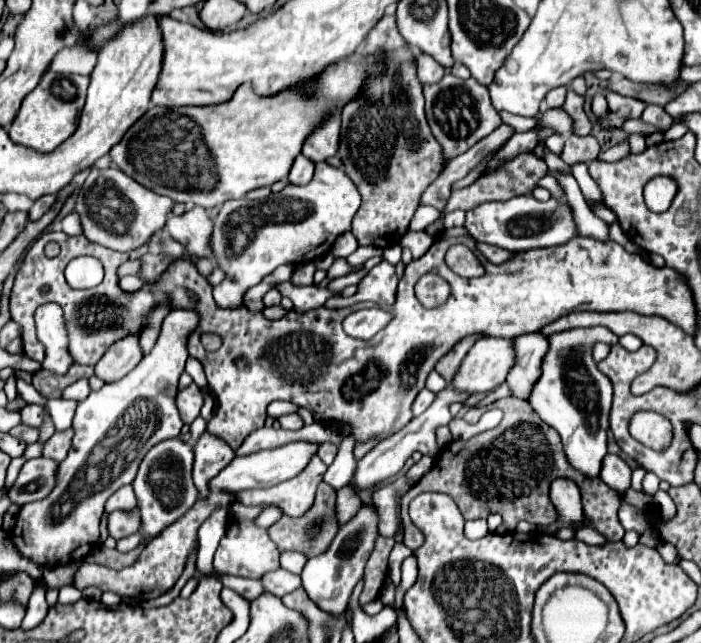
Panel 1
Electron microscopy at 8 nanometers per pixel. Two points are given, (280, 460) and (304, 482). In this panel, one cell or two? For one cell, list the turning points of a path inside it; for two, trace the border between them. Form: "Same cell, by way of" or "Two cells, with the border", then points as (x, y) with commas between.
Two cells, with the border (235, 495), (244, 490), (271, 488), (286, 480), (290, 480), (290, 478), (294, 478), (294, 476), (297, 476), (304, 470), (310, 458), (317, 453)

